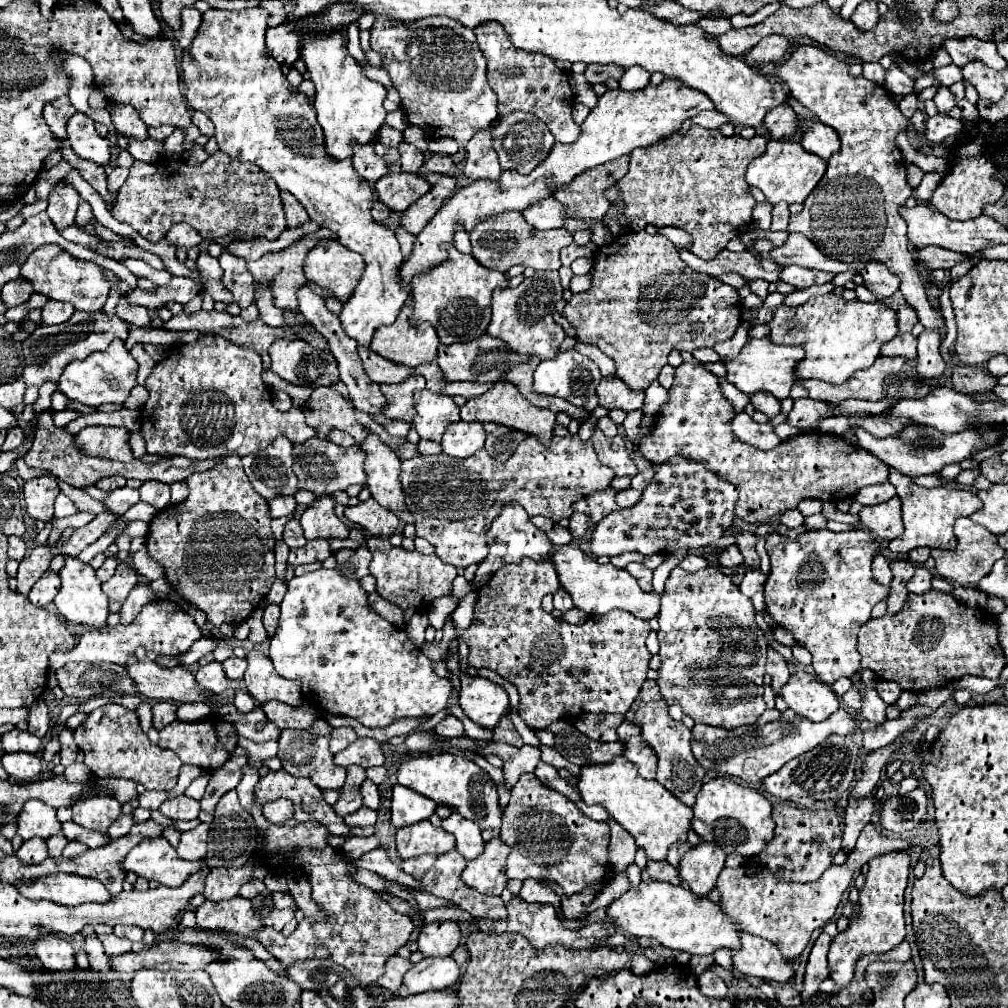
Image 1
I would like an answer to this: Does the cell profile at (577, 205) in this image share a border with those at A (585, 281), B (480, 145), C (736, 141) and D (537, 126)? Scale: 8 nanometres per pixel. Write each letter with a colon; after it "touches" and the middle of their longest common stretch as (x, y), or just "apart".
A: apart
B: apart
C: touches (625, 173)
D: apart

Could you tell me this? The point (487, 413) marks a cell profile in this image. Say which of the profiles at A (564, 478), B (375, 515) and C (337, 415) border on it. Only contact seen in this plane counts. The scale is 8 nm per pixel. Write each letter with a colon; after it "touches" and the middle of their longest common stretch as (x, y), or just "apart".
A: touches (540, 440)
B: apart
C: apart

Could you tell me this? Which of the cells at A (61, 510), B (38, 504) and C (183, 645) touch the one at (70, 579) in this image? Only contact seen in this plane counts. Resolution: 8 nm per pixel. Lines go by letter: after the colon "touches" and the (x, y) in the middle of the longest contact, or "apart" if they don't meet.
A: apart
B: apart
C: touches (99, 629)

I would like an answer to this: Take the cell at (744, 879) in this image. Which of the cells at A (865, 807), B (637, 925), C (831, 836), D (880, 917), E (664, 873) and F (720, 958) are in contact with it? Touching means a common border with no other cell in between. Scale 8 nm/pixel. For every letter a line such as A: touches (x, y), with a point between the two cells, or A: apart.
A: touches (858, 837)
B: touches (729, 917)
C: touches (786, 879)
D: touches (885, 853)
E: apart
F: apart

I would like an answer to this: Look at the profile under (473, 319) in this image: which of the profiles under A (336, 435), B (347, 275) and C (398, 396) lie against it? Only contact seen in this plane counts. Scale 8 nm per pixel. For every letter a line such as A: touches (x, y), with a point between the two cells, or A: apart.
A: apart
B: apart
C: apart

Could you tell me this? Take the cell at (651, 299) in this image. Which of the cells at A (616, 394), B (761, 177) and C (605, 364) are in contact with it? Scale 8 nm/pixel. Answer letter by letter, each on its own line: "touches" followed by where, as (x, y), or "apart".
A: touches (627, 385)
B: apart
C: touches (603, 352)

